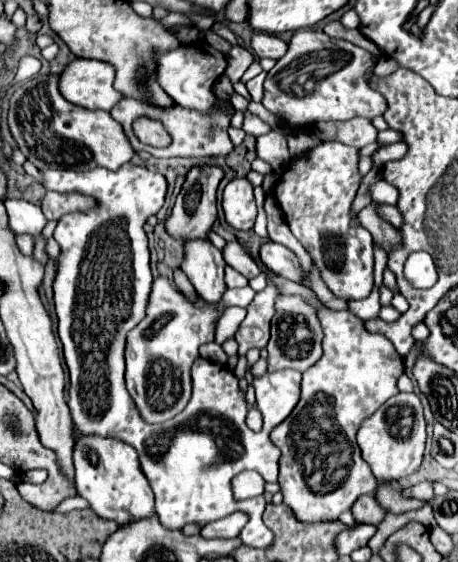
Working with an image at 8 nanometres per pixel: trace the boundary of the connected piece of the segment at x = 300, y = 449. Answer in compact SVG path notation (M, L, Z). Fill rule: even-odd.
M278 276L270 278L278 284L282 294L300 294L316 304L324 328L324 356L302 374L300 402L270 434L272 444L282 452L278 482L284 494L284 504L294 510L298 520L336 520L342 512L350 510L362 494L374 494L378 488L378 480L362 458L356 432L388 398L398 394L396 380L404 374L404 362L386 336L368 332L364 322L352 312L328 310L318 304L312 290Z

